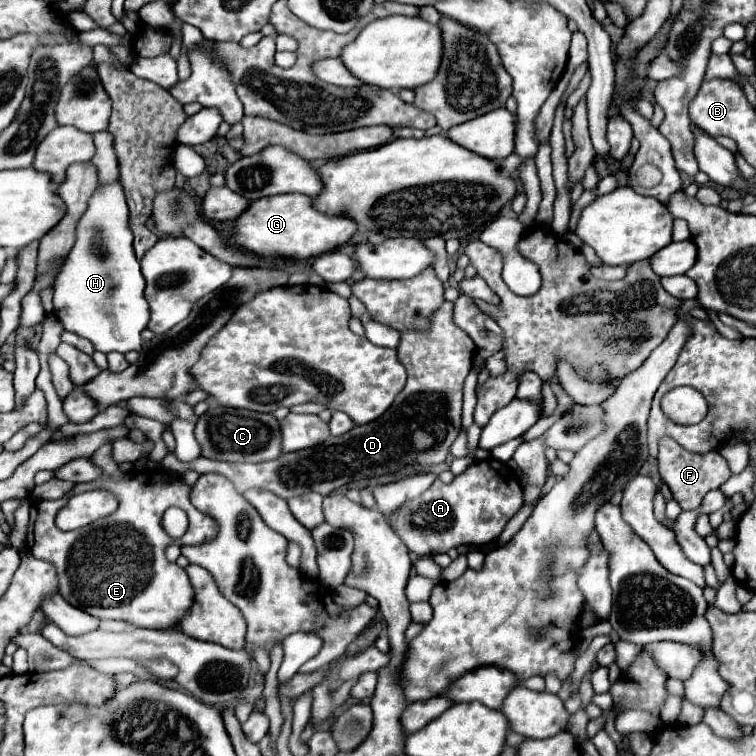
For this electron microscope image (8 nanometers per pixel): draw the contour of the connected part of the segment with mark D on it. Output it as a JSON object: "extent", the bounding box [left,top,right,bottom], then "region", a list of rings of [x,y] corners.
{"extent":[163,301,475,501],"region":[[[445,301],[429,317],[427,331],[401,331],[397,357],[407,369],[407,385],[383,417],[367,425],[353,427],[345,435],[329,437],[325,443],[311,449],[283,453],[281,457],[263,463],[235,465],[199,457],[195,465],[183,465],[175,455],[167,455],[163,459],[163,467],[175,475],[181,475],[189,469],[197,473],[219,473],[227,477],[239,493],[249,489],[265,489],[289,501],[309,491],[327,497],[353,481],[397,473],[405,465],[421,465],[425,469],[443,463],[449,455],[449,447],[461,433],[463,381],[475,355],[475,343],[467,337],[467,333],[453,325],[451,309],[453,303]]]}

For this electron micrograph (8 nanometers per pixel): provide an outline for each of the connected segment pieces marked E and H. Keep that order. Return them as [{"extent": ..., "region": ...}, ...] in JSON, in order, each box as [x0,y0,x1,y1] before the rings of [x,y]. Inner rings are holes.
[{"extent":[27,469,215,629],"region":[[[121,469],[101,471],[103,477],[91,481],[93,485],[97,483],[93,489],[121,493],[117,511],[93,525],[65,533],[55,525],[55,515],[57,507],[63,507],[69,497],[61,497],[57,501],[37,501],[31,507],[27,547],[33,557],[49,561],[57,567],[59,593],[71,605],[99,619],[121,619],[129,621],[133,627],[171,629],[191,607],[193,589],[185,569],[167,561],[165,549],[171,543],[195,545],[215,537],[215,521],[191,505],[187,483],[165,469],[135,469],[131,473]],[[167,507],[179,507],[189,517],[189,529],[181,539],[171,539],[161,527],[161,517]]]},{"extent":[55,181,149,353],"region":[[[119,181],[99,183],[87,211],[75,229],[75,245],[55,279],[55,317],[63,327],[93,343],[101,353],[127,353],[141,349],[141,331],[149,321],[149,305],[143,297],[145,277],[133,253],[129,209]]]}]

